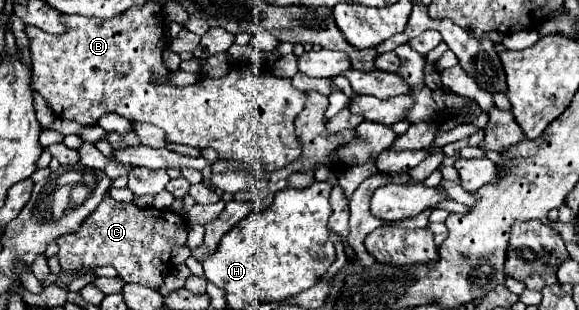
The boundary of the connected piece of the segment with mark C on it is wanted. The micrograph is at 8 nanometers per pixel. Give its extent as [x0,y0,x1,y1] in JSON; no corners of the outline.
[57,195,187,291]

